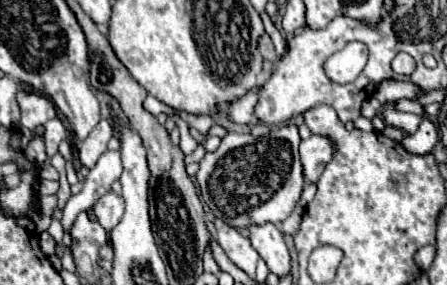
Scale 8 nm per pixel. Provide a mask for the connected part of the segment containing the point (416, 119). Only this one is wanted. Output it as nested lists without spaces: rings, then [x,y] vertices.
[[[386,105],[384,107],[384,121],[386,125],[392,125],[392,127],[398,127],[398,129],[404,129],[406,133],[416,133],[418,129],[418,123],[422,121],[420,115],[410,115],[410,113],[400,113],[396,109],[392,109],[392,105]]]

